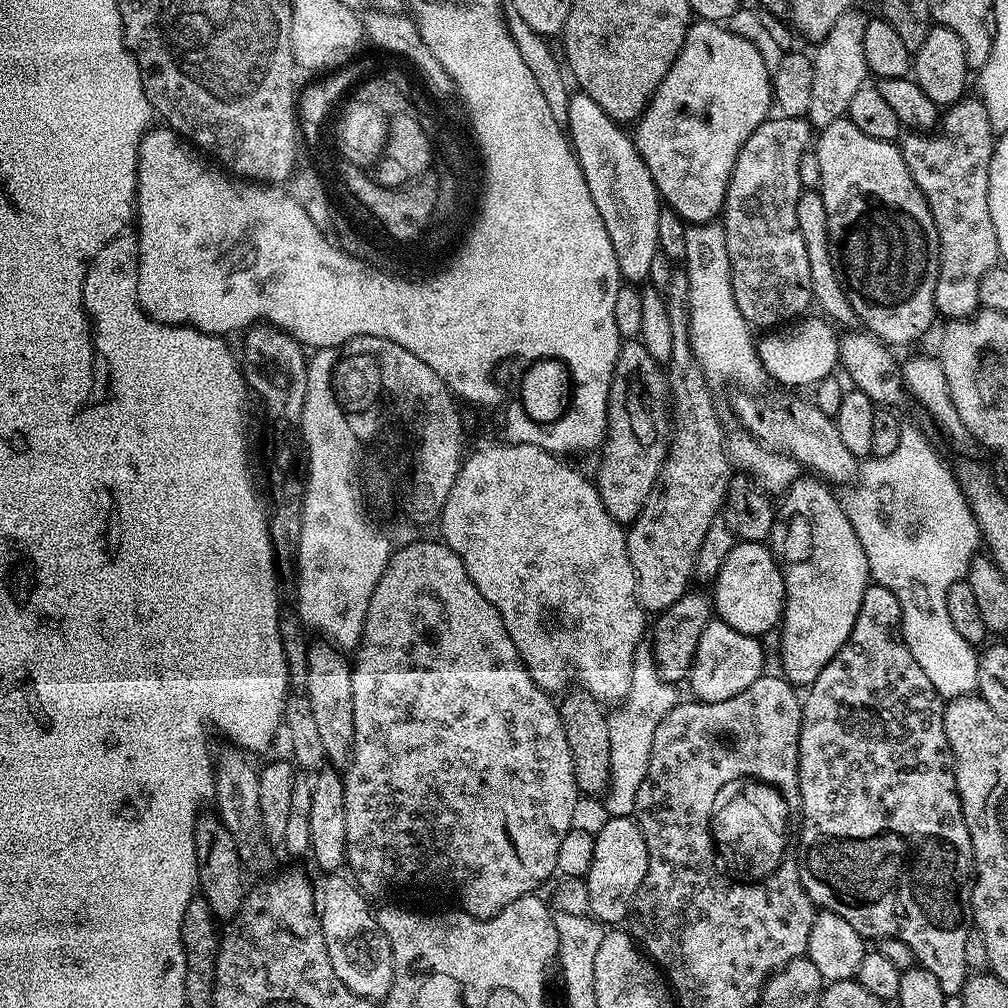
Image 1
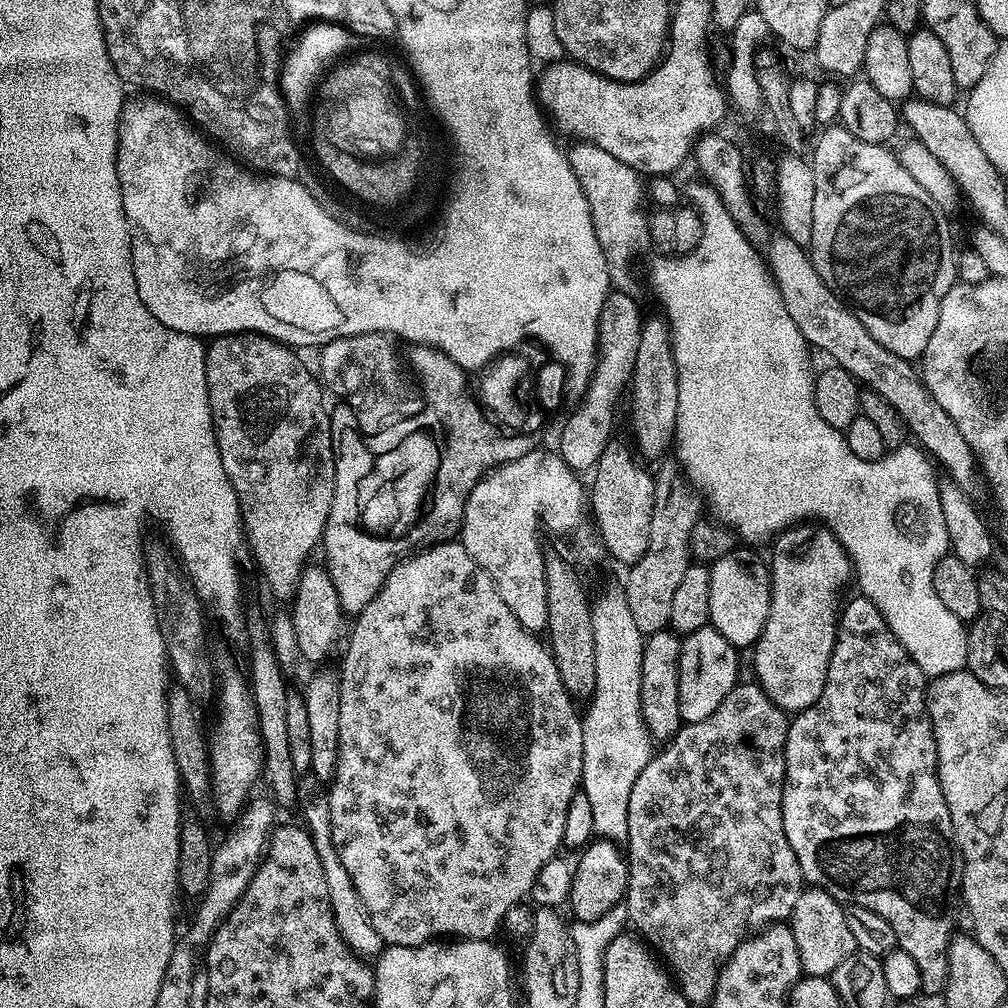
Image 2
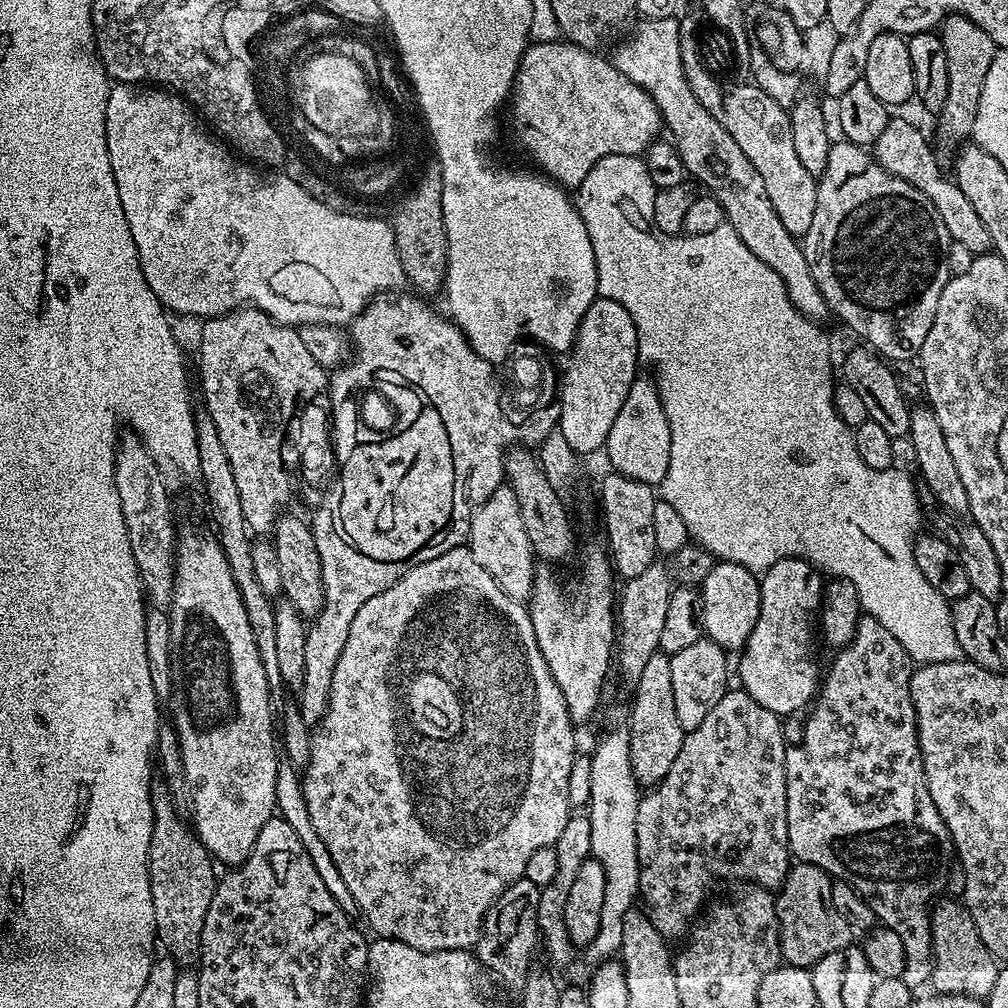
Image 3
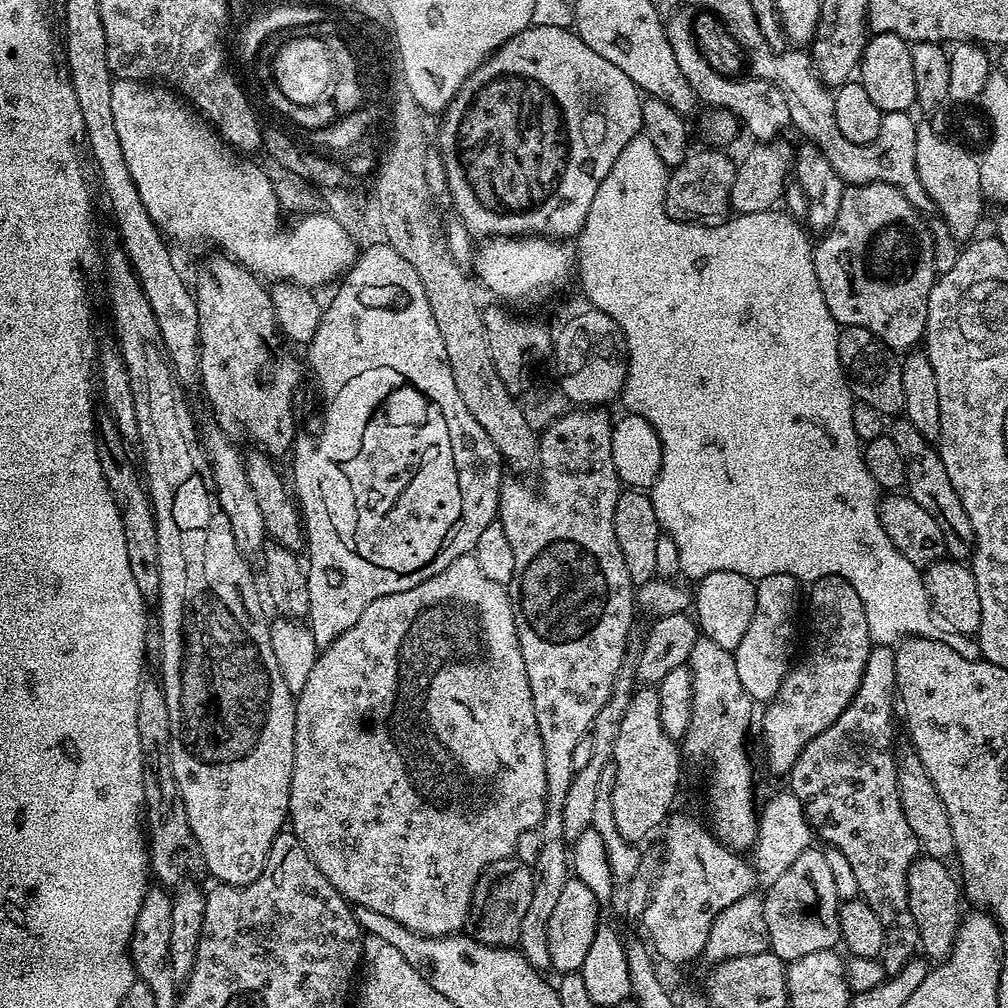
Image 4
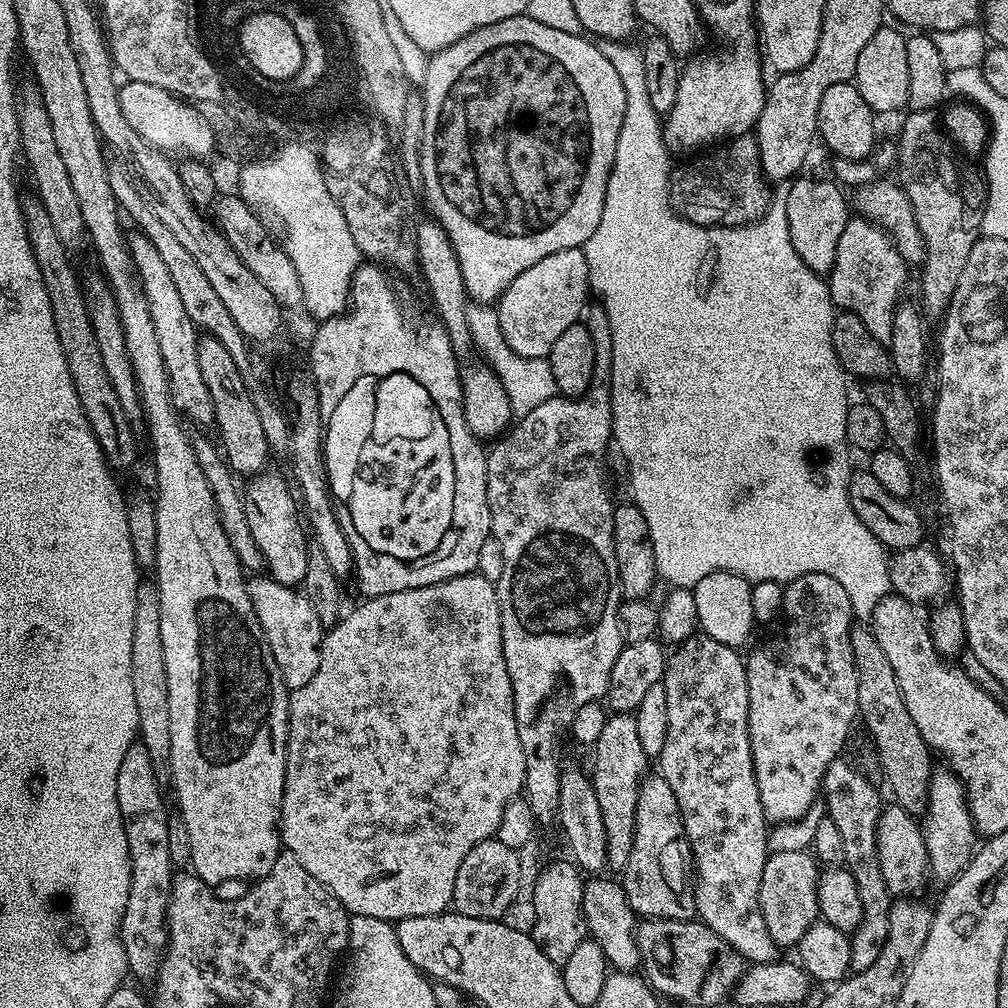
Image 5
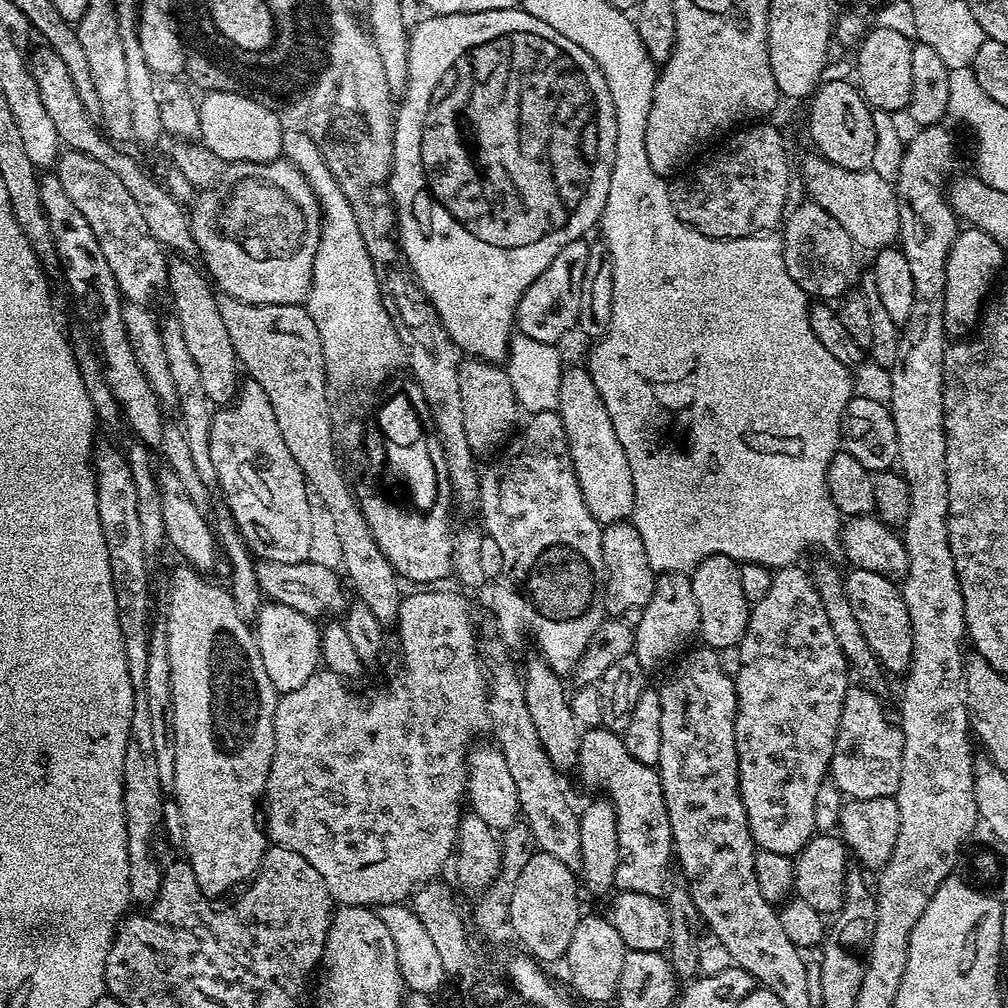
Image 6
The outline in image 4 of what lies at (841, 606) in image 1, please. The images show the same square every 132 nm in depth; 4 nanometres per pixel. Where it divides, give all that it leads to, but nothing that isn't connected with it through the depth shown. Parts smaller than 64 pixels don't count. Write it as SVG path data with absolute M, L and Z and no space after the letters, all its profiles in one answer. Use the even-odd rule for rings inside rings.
M766 574L766 578L755 581L755 586L754 618L750 618L750 627L734 655L738 679L746 686L746 694L754 702L767 702L778 694L793 659L792 639L796 636L796 615L800 608L802 612L802 584L790 574Z

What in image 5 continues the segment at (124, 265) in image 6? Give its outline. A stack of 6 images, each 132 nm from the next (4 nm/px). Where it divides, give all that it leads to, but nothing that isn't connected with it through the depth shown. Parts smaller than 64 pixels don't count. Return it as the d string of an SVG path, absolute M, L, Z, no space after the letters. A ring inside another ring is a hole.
M143 234L135 235L128 236L128 249L142 290L146 294L146 302L150 306L150 318L154 318L154 330L158 333L158 344L172 383L174 403L177 409L185 417L188 415L194 423L215 425L214 402L210 399L210 390L206 390L206 381L202 378L202 369L198 366L197 326L186 314L186 310L182 310L182 298L178 290L174 290L170 270L166 270L166 262L158 258L158 250L154 250L152 243Z

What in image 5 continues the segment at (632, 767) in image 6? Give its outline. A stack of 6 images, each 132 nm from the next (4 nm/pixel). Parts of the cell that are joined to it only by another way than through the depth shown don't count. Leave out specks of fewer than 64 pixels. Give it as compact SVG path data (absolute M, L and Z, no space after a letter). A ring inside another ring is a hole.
M658 774L645 775L640 782L638 814L634 826L634 850L630 850L630 862L624 867L622 883L637 917L650 920L691 920L696 916L692 848L686 838L682 814L678 810L678 798L674 798L670 782L666 782Z

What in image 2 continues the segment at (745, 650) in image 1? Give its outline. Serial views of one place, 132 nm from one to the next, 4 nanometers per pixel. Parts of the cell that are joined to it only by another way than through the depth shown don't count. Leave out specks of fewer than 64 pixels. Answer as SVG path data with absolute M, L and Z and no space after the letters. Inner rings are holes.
M714 627L694 630L688 636L683 637L680 645L680 665L678 666L678 710L683 723L702 722L702 718L710 718L710 714L714 714L714 710L718 710L718 706L726 698L726 694L730 694L730 690L738 683L736 675L740 672L740 660L736 656L739 656L736 647L730 642L726 642L726 638L722 638L722 634L718 634L718 630Z

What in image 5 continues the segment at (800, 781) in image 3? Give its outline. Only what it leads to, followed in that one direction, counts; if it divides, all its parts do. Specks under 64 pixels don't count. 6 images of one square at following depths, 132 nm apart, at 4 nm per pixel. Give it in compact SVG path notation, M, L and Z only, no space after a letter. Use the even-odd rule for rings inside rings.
M845 758L830 762L822 785L822 804L826 816L833 820L845 843L844 864L858 882L858 895L862 898L862 922L850 933L850 962L852 972L861 972L874 966L882 946L886 946L886 934L890 934L890 910L893 897L886 882L882 882L882 870L878 866L876 827L882 811L880 792Z

